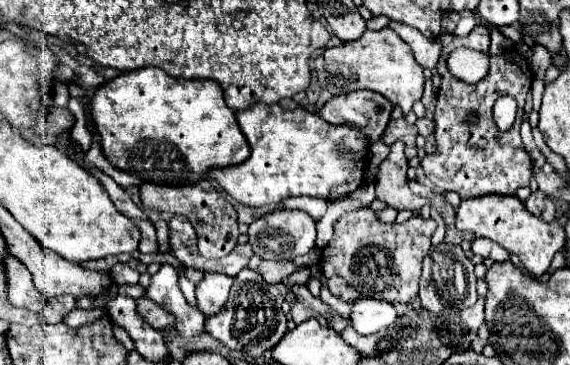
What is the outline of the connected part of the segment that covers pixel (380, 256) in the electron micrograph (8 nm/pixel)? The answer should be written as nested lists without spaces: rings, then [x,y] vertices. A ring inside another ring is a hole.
[[[369,208],[349,212],[335,222],[335,234],[321,252],[321,270],[327,278],[343,276],[361,296],[373,296],[389,302],[409,302],[419,292],[421,260],[431,248],[431,236],[437,224],[433,218],[409,218],[403,224],[381,224]]]

